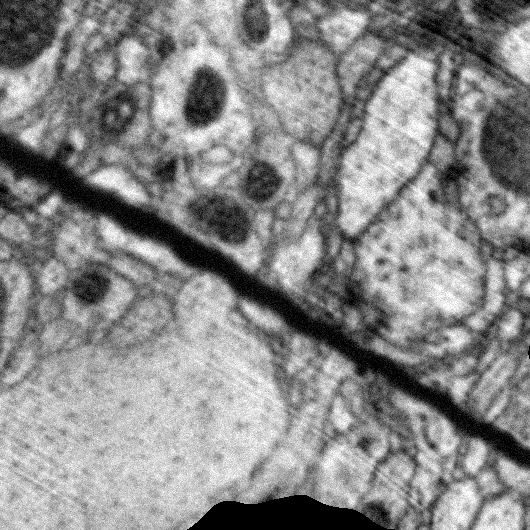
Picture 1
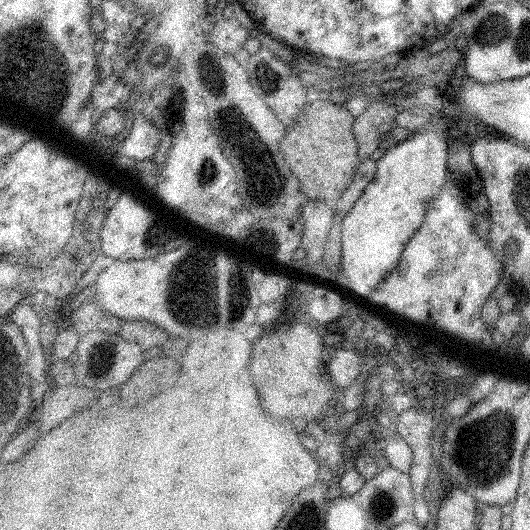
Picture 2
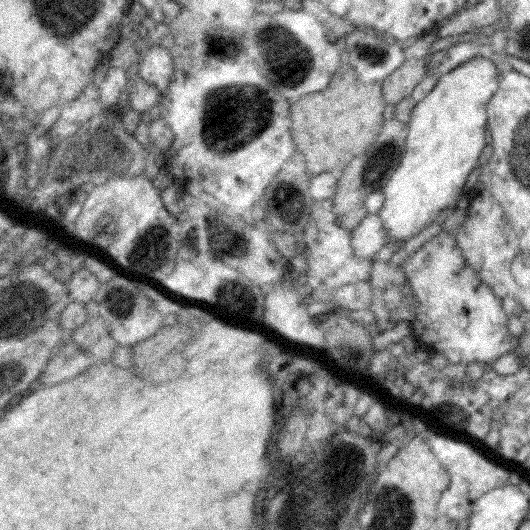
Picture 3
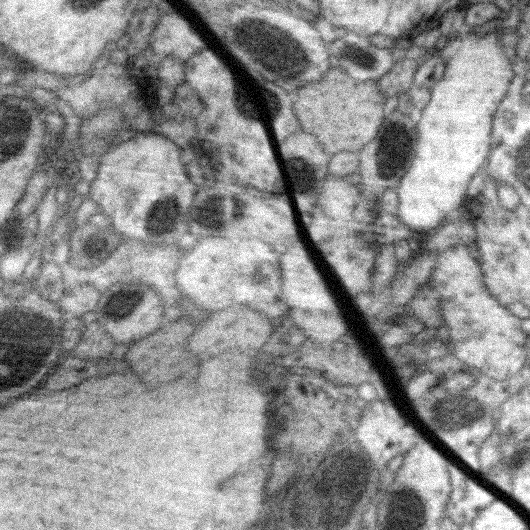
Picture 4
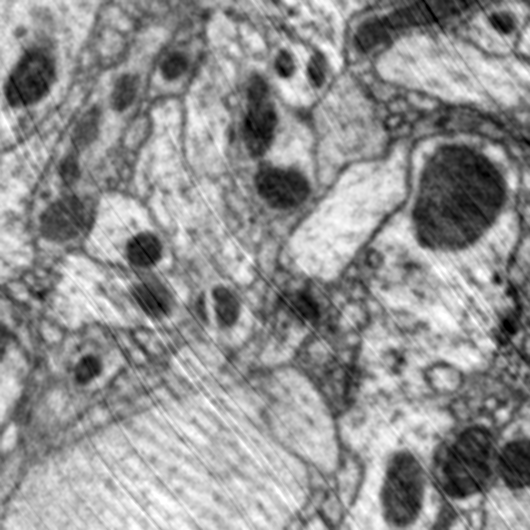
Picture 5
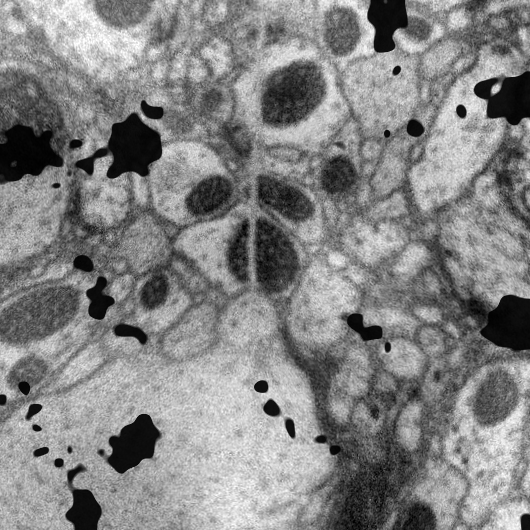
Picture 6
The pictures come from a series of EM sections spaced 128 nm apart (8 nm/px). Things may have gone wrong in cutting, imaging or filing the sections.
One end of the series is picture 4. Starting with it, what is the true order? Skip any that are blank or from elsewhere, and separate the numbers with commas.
4, 3, 6, 1, 2, 5

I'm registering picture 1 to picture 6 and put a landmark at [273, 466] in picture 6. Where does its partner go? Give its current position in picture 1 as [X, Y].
[218, 439]

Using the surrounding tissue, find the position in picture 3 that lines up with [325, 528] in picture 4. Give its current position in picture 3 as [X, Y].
[315, 526]

